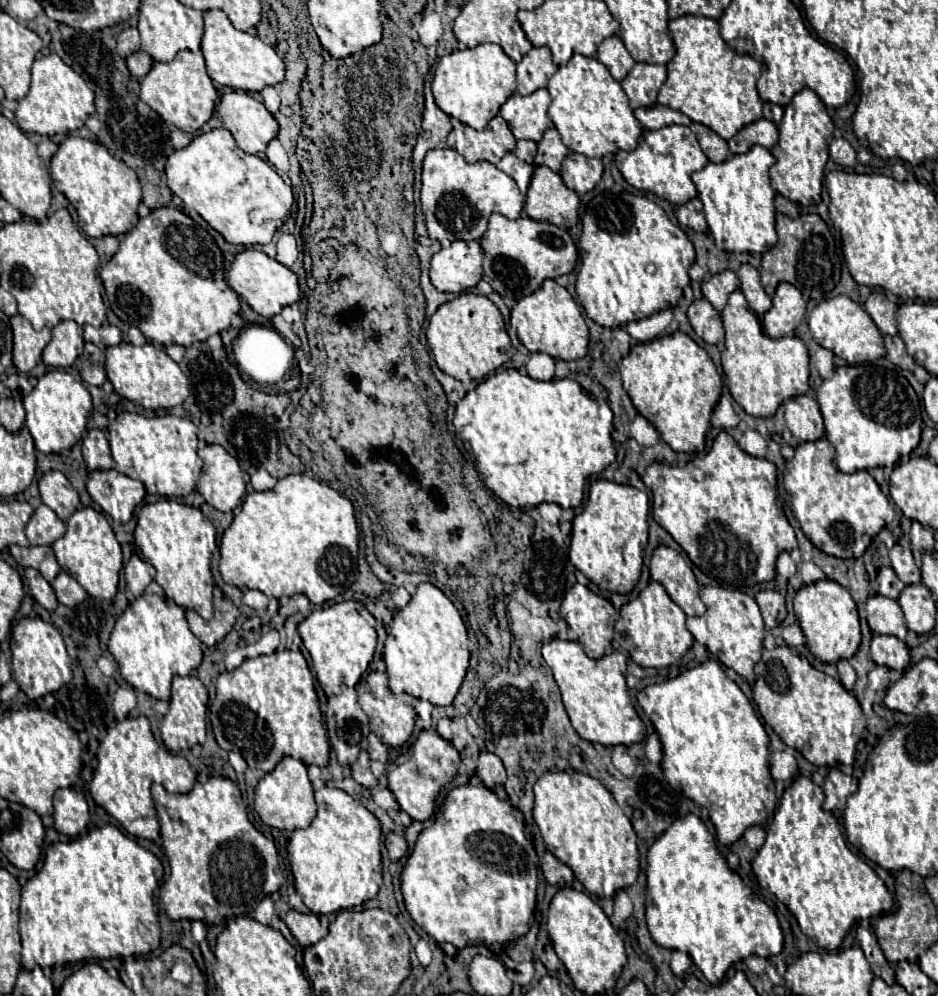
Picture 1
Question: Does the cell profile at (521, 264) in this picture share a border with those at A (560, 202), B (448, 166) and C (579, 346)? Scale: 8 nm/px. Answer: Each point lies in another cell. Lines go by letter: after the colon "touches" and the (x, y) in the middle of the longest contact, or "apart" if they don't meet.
A: touches (545, 221)
B: touches (502, 215)
C: touches (535, 289)

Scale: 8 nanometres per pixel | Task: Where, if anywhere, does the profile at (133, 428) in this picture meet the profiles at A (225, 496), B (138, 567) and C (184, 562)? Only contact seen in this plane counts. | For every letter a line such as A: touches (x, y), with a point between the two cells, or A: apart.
A: touches (201, 467)
B: apart
C: touches (168, 498)

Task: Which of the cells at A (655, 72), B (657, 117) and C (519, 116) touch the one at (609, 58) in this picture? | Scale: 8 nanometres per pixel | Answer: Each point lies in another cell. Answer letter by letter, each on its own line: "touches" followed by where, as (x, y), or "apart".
A: touches (628, 72)
B: apart
C: apart

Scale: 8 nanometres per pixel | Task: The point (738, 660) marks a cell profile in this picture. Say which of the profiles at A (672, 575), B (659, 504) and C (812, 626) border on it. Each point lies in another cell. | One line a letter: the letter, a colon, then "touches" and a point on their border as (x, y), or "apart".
A: touches (702, 603)
B: touches (729, 587)
C: apart

